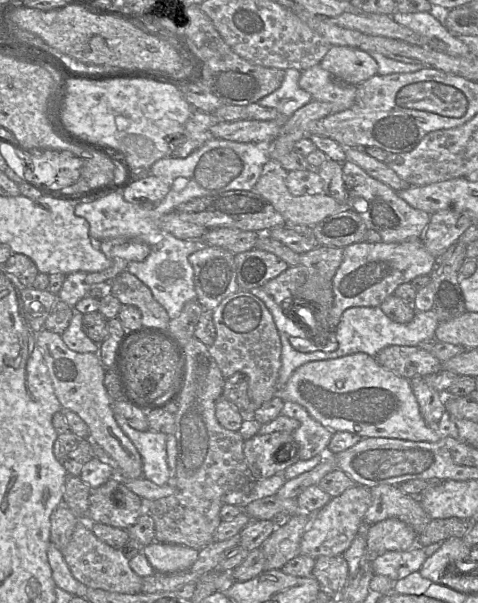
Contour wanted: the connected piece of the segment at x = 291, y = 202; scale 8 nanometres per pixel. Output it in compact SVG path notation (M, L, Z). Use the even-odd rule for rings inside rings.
M269 160L254 186L254 191L272 204L286 224L314 226L343 207L324 192L292 195L286 185L287 172L280 162Z

